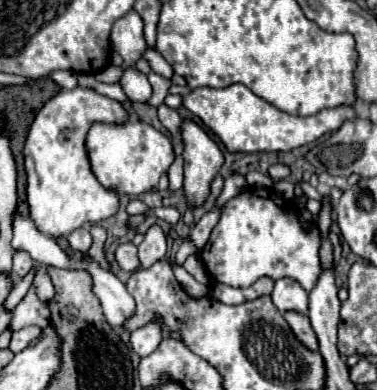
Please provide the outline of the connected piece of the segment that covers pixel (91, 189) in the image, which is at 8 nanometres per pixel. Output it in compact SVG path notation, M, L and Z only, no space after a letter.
M70 89L54 95L36 115L24 147L24 165L28 173L28 205L30 219L36 227L50 235L68 235L86 223L98 223L116 215L120 207L120 195L114 189L106 189L92 173L86 137L94 123L124 125L128 123L128 111L120 101L98 95L90 89Z

